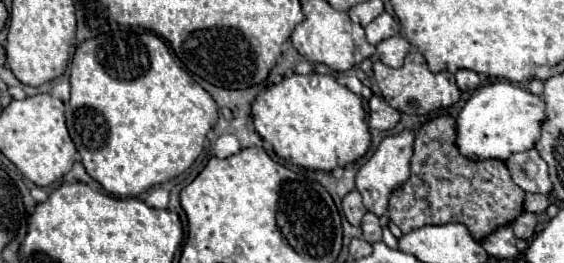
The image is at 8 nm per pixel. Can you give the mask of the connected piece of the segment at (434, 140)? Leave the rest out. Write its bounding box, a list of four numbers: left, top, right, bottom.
[388,115,524,241]

